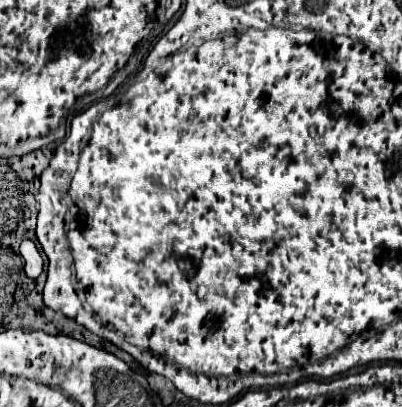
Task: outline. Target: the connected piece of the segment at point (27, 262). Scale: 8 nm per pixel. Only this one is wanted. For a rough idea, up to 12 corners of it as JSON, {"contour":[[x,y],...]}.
{"contour":[[23,240],[19,254],[29,278],[43,272],[43,258],[33,240]]}

